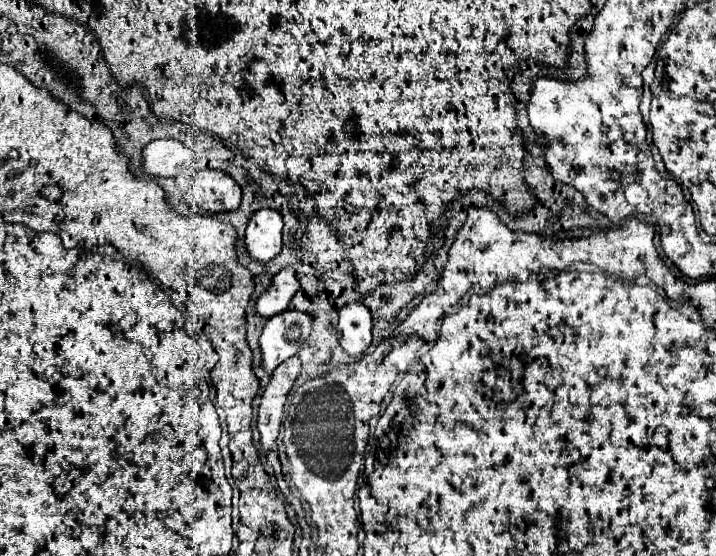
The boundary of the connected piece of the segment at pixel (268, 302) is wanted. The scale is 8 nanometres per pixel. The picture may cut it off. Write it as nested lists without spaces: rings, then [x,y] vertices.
[[[291,268],[281,270],[279,274],[273,276],[271,286],[257,298],[257,304],[255,304],[257,314],[271,318],[271,316],[287,310],[289,300],[295,296],[297,290],[299,290],[299,282],[295,278],[295,272]]]

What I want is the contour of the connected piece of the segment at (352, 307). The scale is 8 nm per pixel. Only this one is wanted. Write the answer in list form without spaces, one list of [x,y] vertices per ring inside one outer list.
[[[345,304],[338,312],[338,342],[341,348],[351,354],[363,354],[371,344],[371,312],[365,304]]]

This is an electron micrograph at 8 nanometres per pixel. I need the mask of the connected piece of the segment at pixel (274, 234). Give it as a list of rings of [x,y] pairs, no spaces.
[[[261,208],[249,216],[245,230],[245,248],[253,260],[269,262],[281,252],[283,220],[277,210]]]

